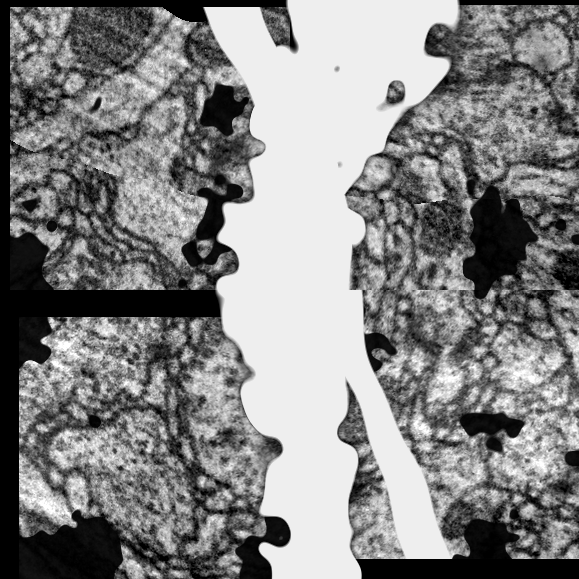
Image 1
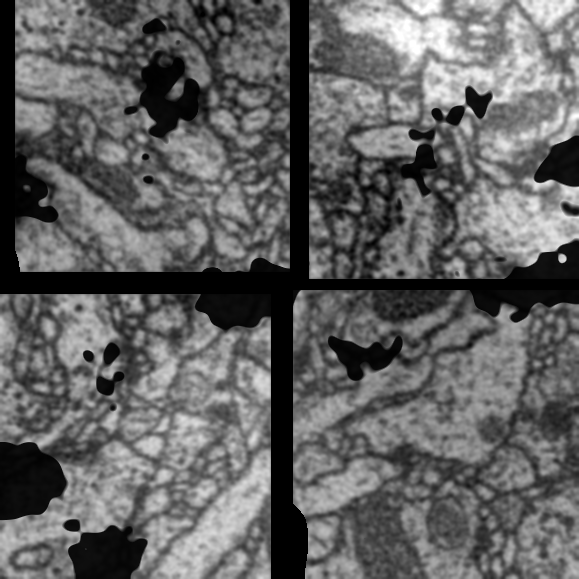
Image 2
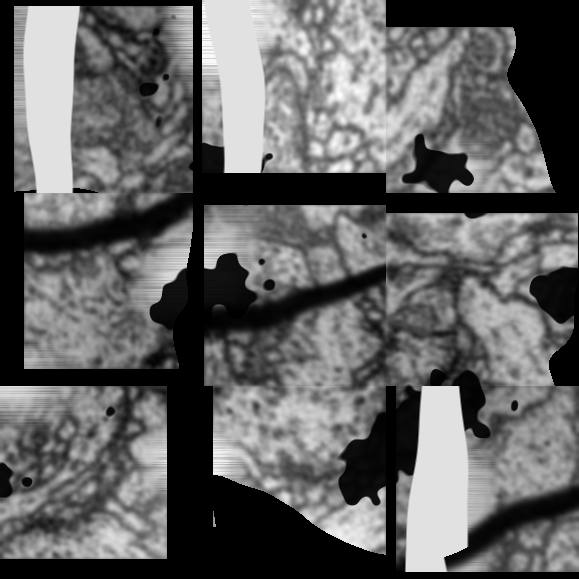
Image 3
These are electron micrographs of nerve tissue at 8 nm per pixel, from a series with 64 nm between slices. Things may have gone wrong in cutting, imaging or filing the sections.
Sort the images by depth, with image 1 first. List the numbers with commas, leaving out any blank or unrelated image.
1, 3, 2

